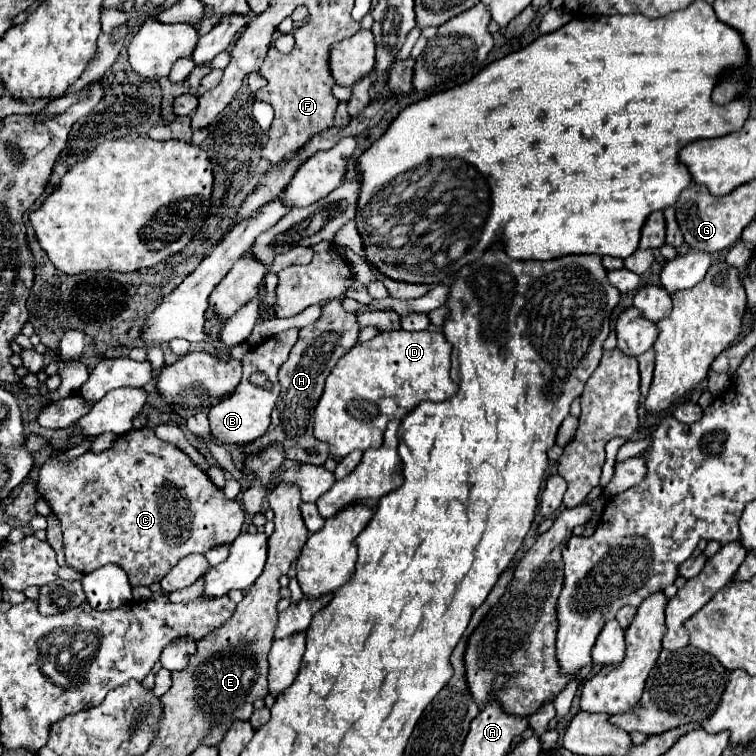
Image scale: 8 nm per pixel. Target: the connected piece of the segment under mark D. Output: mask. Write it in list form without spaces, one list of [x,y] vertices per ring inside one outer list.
[[[382,331],[374,339],[354,345],[326,379],[324,393],[314,409],[314,437],[326,441],[334,457],[346,457],[354,449],[378,449],[390,421],[400,421],[420,401],[444,401],[458,391],[458,385],[450,379],[450,351],[452,345],[438,331]]]

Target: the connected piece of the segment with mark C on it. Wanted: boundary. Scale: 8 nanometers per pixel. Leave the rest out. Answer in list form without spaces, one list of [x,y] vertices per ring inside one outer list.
[[[150,427],[120,435],[114,445],[102,453],[88,451],[68,463],[48,459],[40,467],[36,489],[62,525],[66,565],[86,575],[106,563],[118,563],[128,573],[132,587],[162,581],[162,577],[190,553],[206,553],[214,545],[232,543],[240,535],[246,519],[240,501],[226,499],[188,455],[172,443],[160,441]]]

